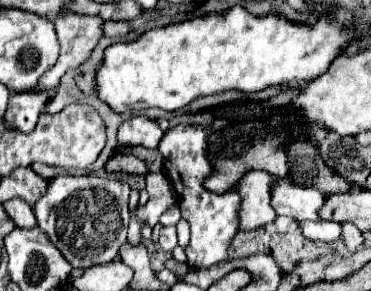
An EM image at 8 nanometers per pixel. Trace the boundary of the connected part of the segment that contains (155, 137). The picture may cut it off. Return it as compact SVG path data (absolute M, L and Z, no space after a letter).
M131 114L127 120L119 124L117 130L117 140L121 144L145 146L145 148L157 148L161 136L163 130L159 128L159 124L143 114Z

